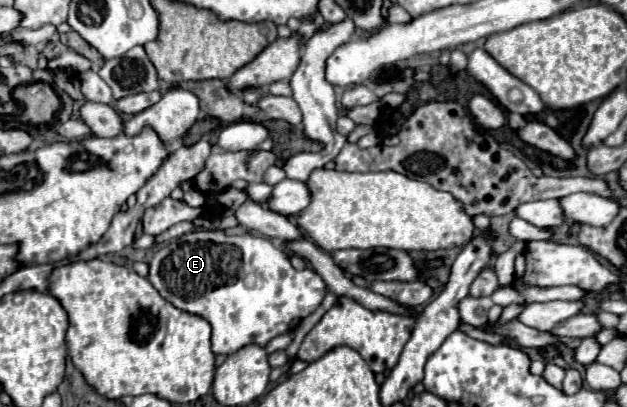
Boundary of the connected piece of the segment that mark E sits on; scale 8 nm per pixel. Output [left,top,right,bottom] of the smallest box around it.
[150,231,326,355]

